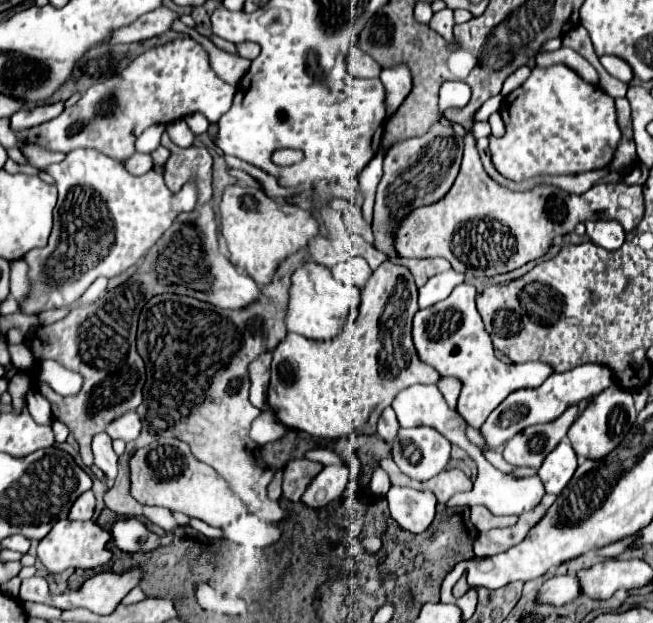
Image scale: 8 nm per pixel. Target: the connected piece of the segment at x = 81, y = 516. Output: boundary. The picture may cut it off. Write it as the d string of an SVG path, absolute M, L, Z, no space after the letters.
M85 491L81 495L81 499L77 499L69 511L69 519L77 519L77 521L87 521L93 517L95 511L95 495L93 491Z

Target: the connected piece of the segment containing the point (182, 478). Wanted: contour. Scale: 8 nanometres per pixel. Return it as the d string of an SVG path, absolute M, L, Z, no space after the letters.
M159 439L131 457L131 495L143 505L185 513L219 529L247 513L245 503L231 491L229 483L213 467L195 459L189 445L177 439Z

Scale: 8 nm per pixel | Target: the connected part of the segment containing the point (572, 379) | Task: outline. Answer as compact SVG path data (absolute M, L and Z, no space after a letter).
M587 363L581 367L575 367L565 373L553 373L547 377L547 381L537 389L519 389L507 395L507 399L487 417L487 421L481 425L481 437L485 441L485 449L497 449L499 445L505 445L513 435L519 431L537 425L537 423L549 423L565 413L571 405L579 405L585 399L591 399L599 395L603 389L611 387L615 383L615 377L611 369L595 363Z

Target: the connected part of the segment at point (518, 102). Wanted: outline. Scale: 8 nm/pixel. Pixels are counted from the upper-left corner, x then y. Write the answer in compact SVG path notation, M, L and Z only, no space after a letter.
M553 65L547 69L535 67L531 77L503 99L499 113L505 123L505 135L489 135L489 151L495 169L511 181L525 181L537 175L579 175L599 167L603 169L613 161L615 151L623 139L617 121L615 99L609 97L603 89L585 83L567 65Z

